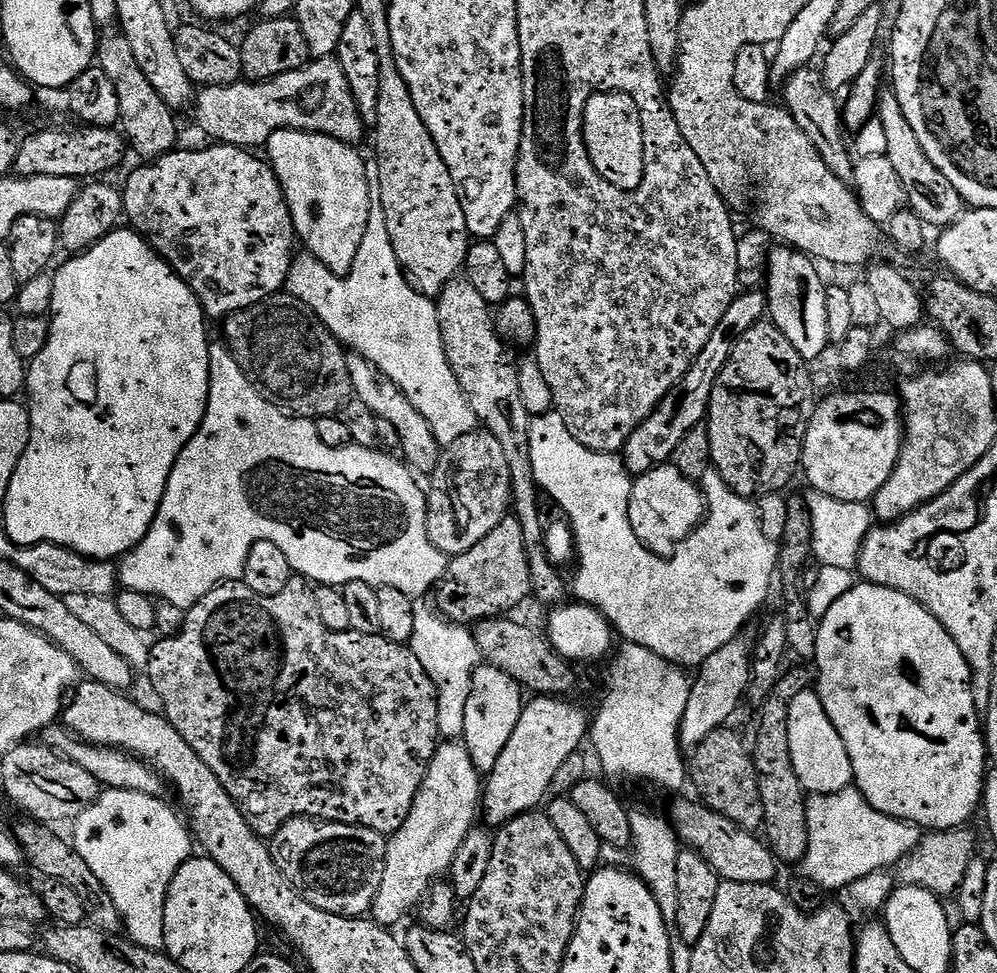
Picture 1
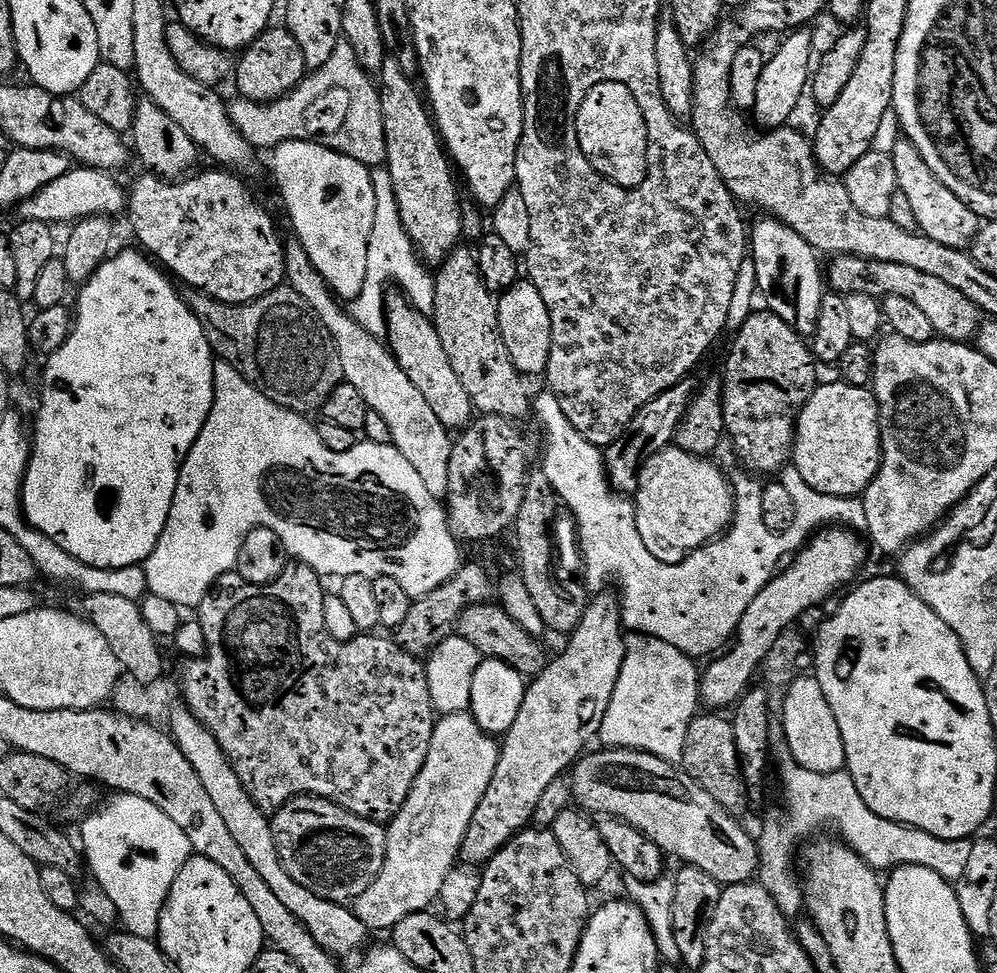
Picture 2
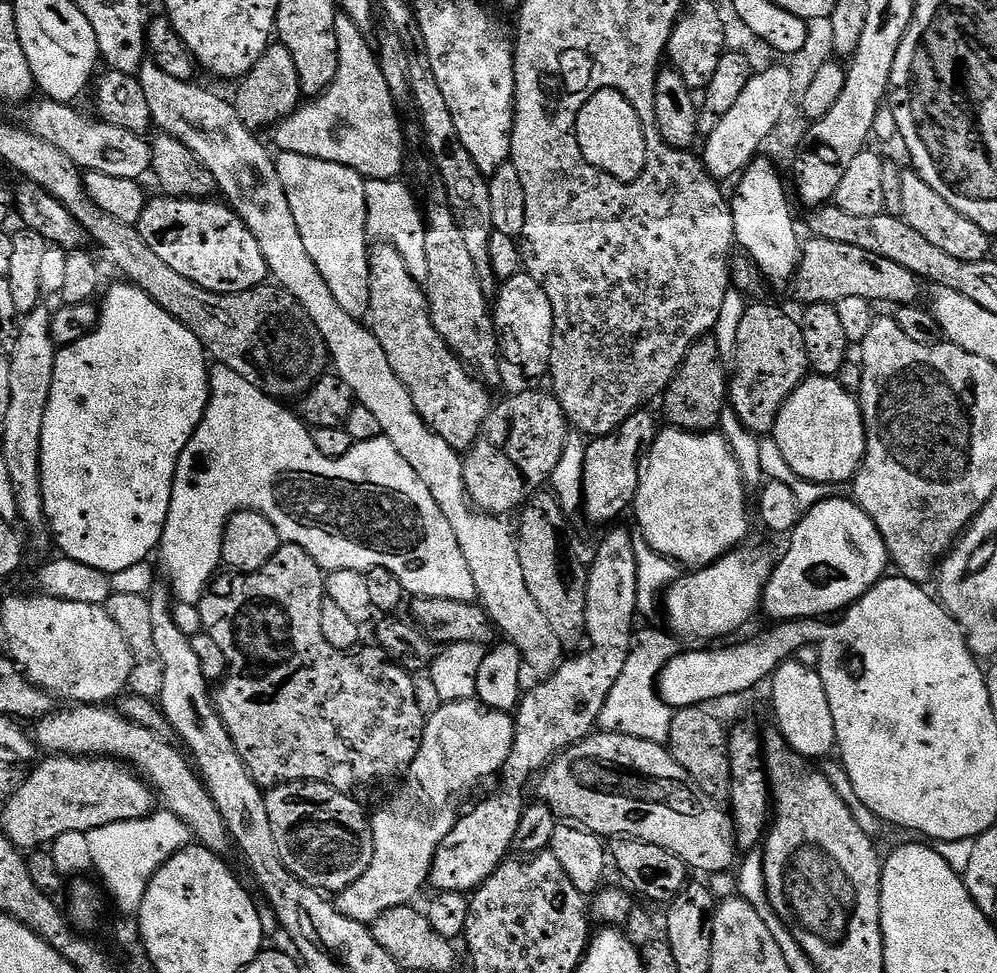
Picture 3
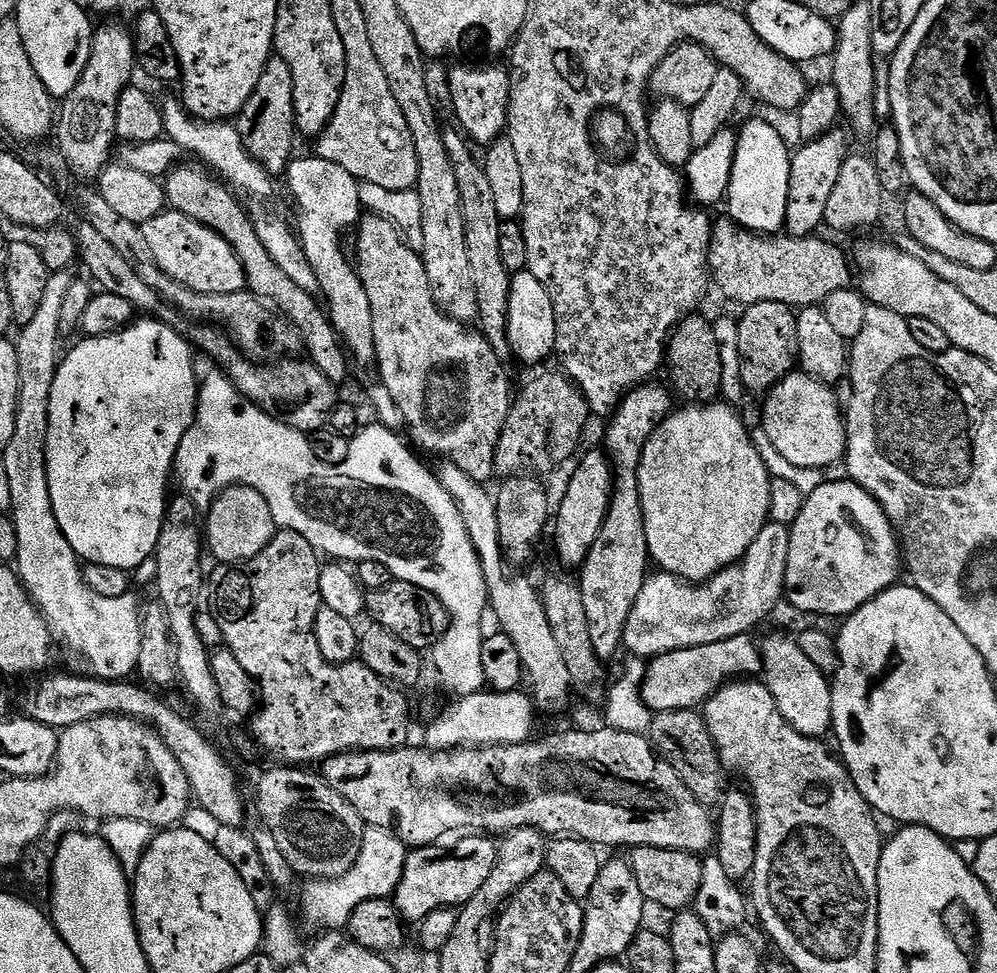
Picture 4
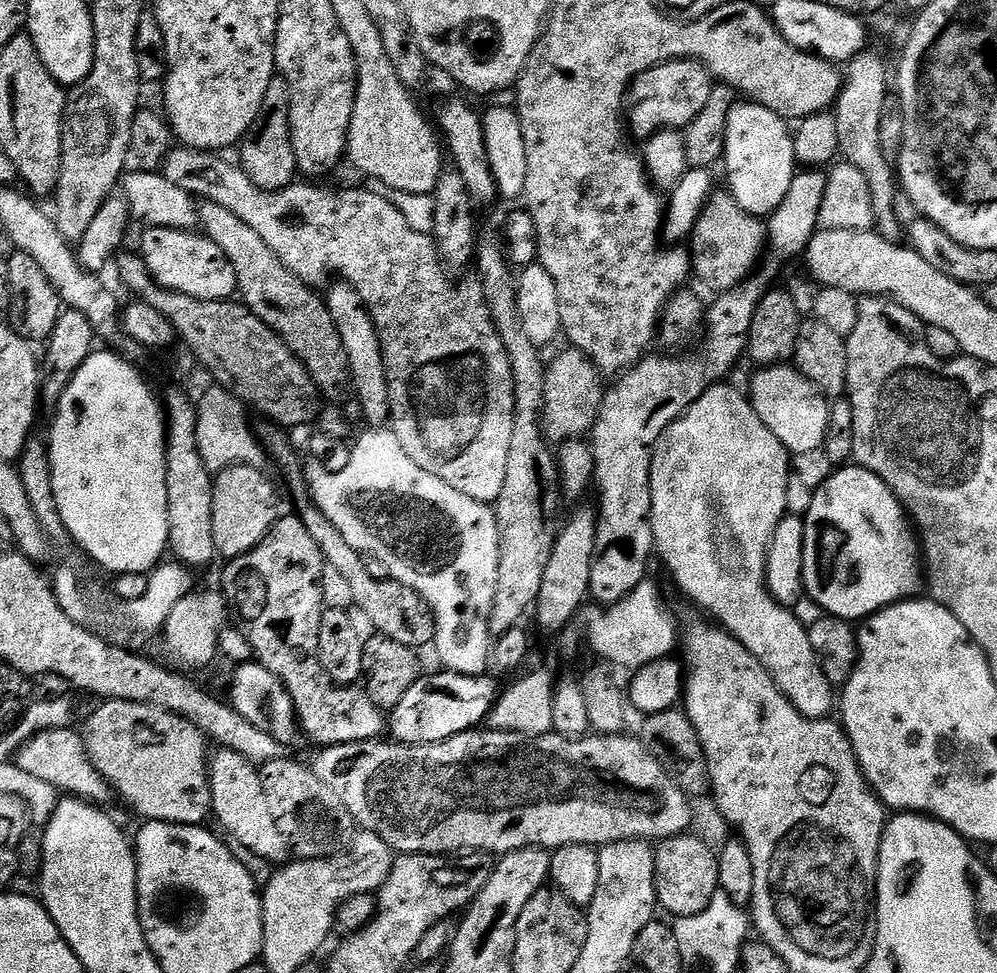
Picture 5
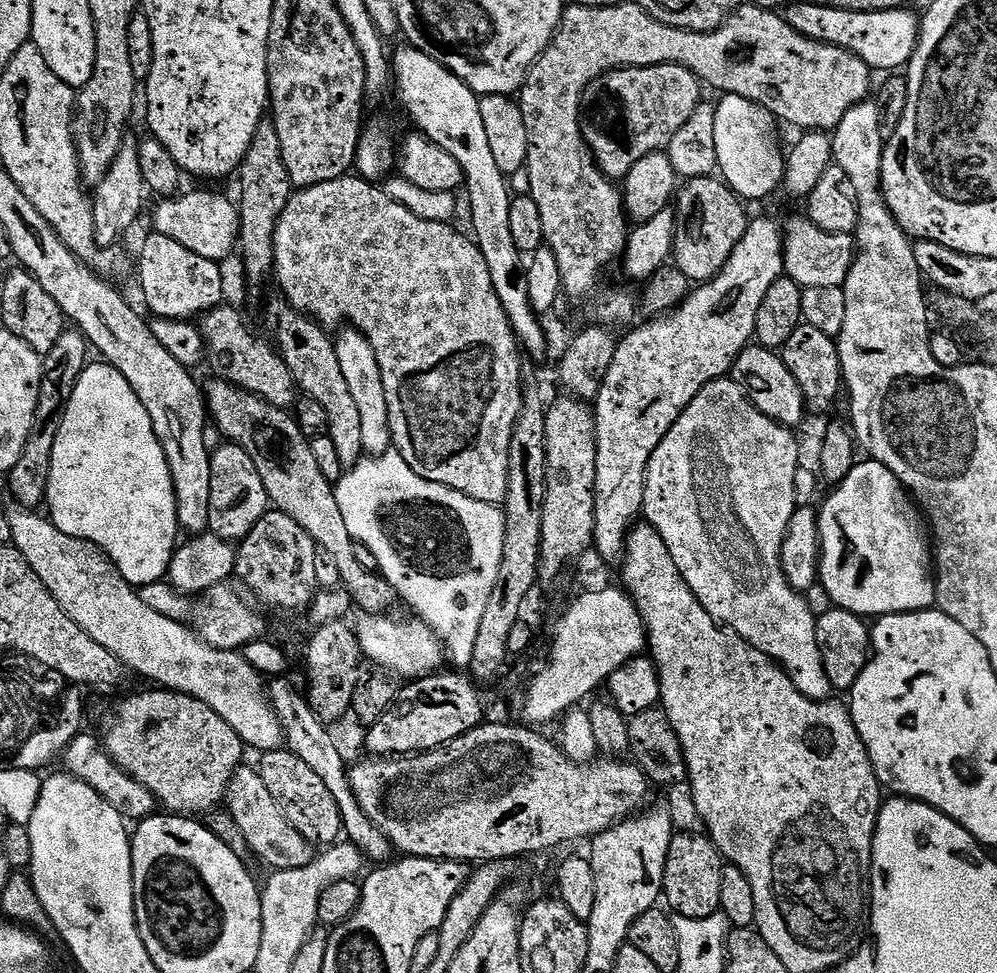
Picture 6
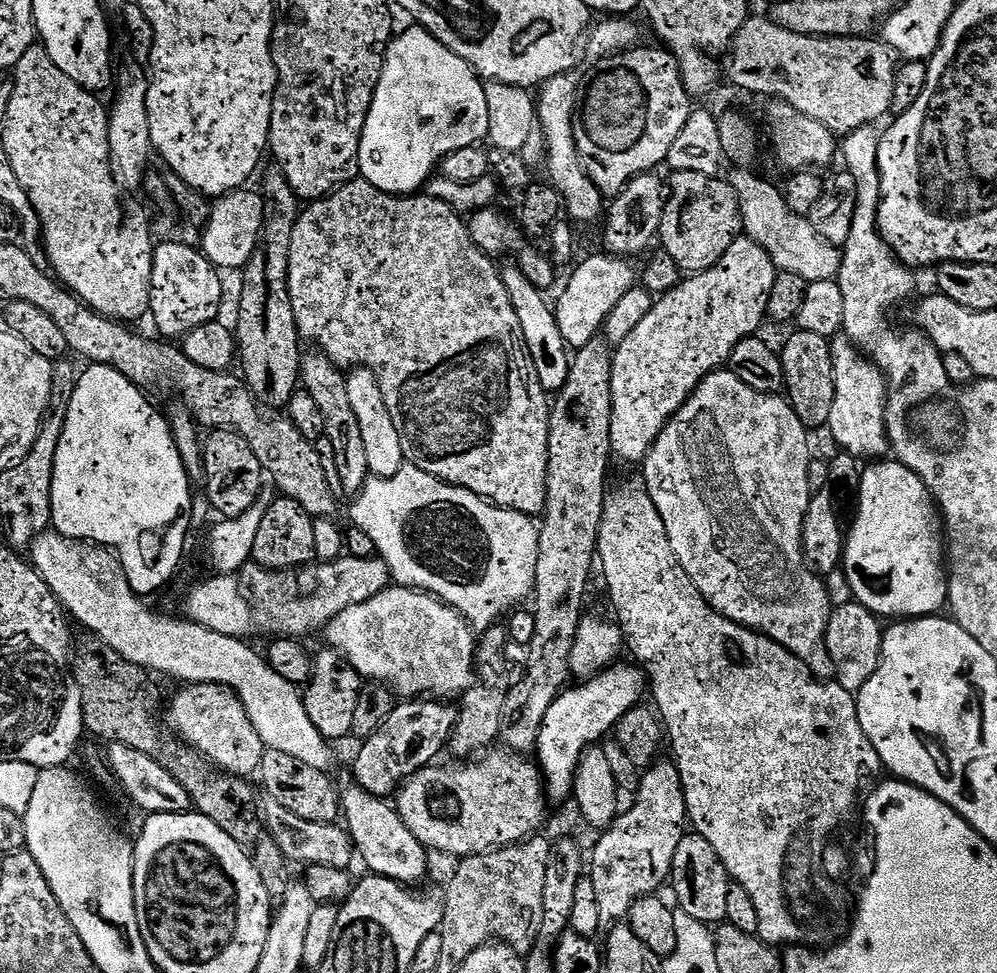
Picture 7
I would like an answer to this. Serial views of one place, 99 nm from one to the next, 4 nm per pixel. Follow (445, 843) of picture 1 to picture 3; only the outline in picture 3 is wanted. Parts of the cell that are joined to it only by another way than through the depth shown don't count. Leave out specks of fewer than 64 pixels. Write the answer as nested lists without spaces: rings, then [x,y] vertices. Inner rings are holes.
[[[477,699],[441,703],[439,707],[425,719],[422,746],[406,773],[408,785],[389,808],[371,813],[374,858],[366,874],[335,897],[336,909],[354,922],[371,926],[386,910],[415,901],[412,899],[429,883],[434,854],[446,834],[454,830],[464,796],[470,795],[480,780],[495,777],[510,758],[516,722],[509,713],[488,708]]]

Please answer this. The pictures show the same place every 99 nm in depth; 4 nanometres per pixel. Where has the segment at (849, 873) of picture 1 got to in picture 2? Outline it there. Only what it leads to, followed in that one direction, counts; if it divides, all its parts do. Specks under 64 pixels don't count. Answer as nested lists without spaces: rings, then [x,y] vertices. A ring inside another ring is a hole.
[[[779,715],[770,718],[770,742],[772,743],[771,759],[780,767],[780,784],[784,787],[784,808],[776,808],[764,820],[764,829],[758,832],[760,864],[758,882],[774,898],[785,917],[794,920],[803,909],[803,889],[797,873],[794,874],[794,858],[799,855],[803,844],[810,838],[811,832],[824,828],[829,824],[837,828],[839,839],[861,856],[871,868],[891,870],[907,864],[926,866],[934,870],[941,878],[955,882],[967,865],[973,841],[943,840],[934,838],[934,834],[926,834],[926,830],[911,828],[898,822],[890,822],[886,818],[878,818],[866,802],[862,802],[862,794],[858,794],[858,786],[854,786],[854,778],[847,770],[818,774],[814,770],[806,770],[792,756],[788,749],[784,722]]]

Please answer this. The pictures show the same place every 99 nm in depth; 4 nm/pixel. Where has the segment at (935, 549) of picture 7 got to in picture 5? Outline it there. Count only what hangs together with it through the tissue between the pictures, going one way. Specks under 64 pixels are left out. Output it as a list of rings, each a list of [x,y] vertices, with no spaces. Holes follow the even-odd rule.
[[[859,466],[837,467],[829,479],[822,482],[820,488],[813,491],[810,510],[802,519],[804,522],[804,553],[802,554],[804,591],[807,599],[812,599],[821,608],[821,613],[847,622],[860,622],[892,604],[898,604],[902,600],[911,600],[919,593],[916,591],[922,588],[922,549],[918,543],[917,533],[914,531],[904,507],[900,505],[900,501],[896,499],[890,486],[886,486],[886,482],[882,482],[882,478],[878,478],[878,474]]]

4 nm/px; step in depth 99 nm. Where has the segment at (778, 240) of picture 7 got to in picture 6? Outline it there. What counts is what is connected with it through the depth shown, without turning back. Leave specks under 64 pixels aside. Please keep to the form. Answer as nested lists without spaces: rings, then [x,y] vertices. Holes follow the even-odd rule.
[[[803,215],[796,216],[782,228],[784,237],[784,271],[799,288],[843,288],[856,258],[856,242],[849,234],[830,234]]]

